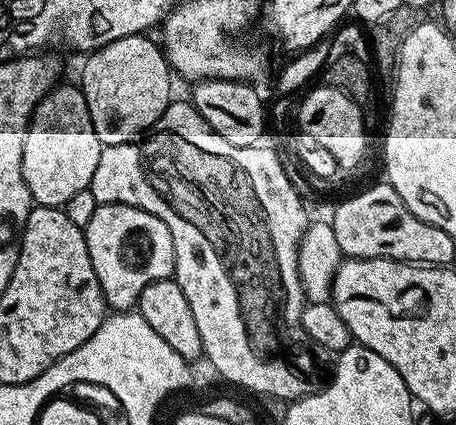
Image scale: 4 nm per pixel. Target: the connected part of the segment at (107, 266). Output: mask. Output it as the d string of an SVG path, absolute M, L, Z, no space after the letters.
M126 204L97 205L90 224L83 227L90 264L98 276L105 303L113 311L128 312L139 303L142 292L158 280L172 278L176 272L174 240L170 228L158 216Z

